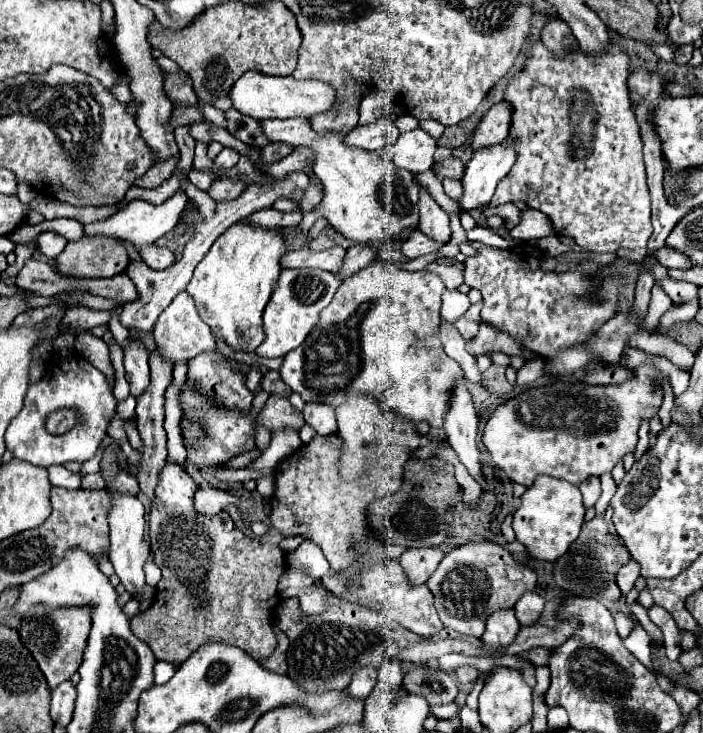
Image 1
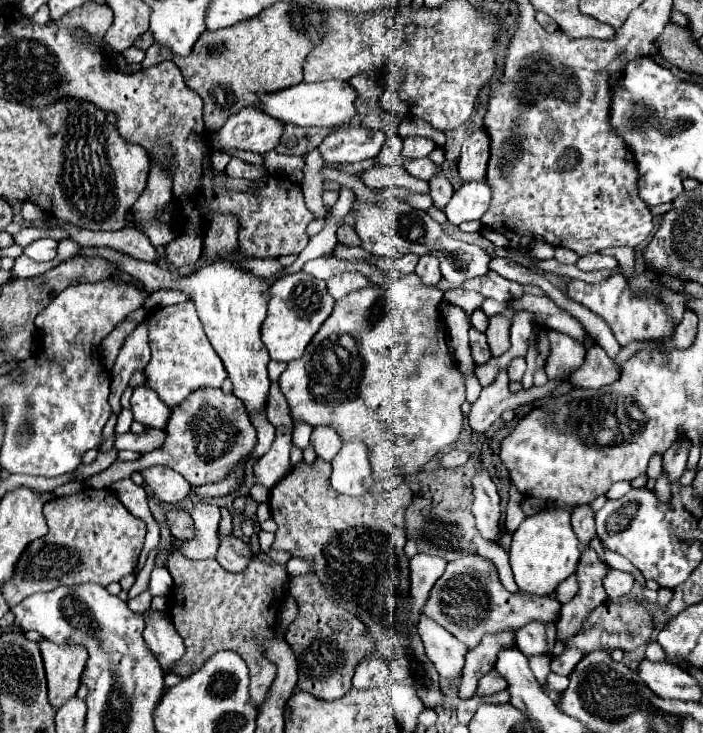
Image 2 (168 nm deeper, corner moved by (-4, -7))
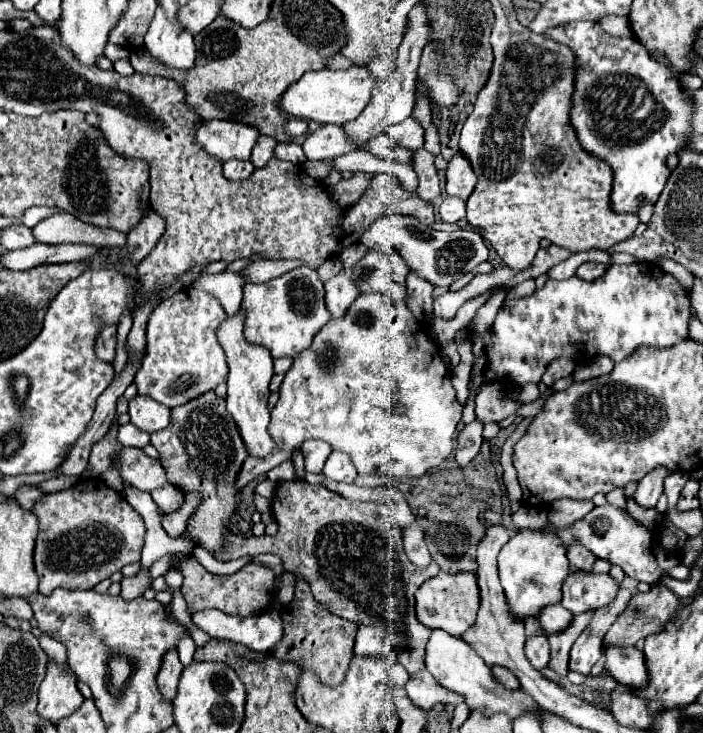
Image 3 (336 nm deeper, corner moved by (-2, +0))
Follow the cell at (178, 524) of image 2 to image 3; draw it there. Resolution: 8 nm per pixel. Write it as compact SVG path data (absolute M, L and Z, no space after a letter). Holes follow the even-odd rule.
M303 479L281 481L277 483L275 495L271 499L271 510L278 524L277 535L269 537L239 537L227 533L223 547L211 553L219 561L233 561L241 557L257 557L259 553L273 553L283 559L283 565L289 573L301 575L309 585L319 603L323 603L331 613L353 621L357 625L385 625L389 639L397 649L399 663L411 673L425 669L425 645L429 641L431 629L421 625L413 609L413 593L427 579L439 573L439 567L433 563L429 569L417 569L403 551L403 533L395 519L395 505L383 501L347 501L345 497L327 491L323 485L311 485Z

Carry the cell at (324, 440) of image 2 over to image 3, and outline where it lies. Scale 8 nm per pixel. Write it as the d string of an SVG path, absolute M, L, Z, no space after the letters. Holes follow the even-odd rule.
M307 439L301 445L301 451L305 455L305 469L311 473L321 473L327 457L331 455L331 447L325 445L323 439Z

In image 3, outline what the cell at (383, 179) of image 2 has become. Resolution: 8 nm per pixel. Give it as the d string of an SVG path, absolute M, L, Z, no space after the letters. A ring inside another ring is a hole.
M355 173L351 179L341 179L337 185L333 185L329 189L329 197L339 205L339 207L345 207L345 205L351 205L355 201L361 199L361 195L367 191L369 187L369 181L371 181L371 173Z

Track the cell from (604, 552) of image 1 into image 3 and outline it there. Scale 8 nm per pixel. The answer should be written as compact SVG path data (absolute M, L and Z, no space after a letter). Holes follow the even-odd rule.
M585 611L579 615L573 615L573 621L565 631L551 633L549 635L549 645L551 645L551 661L549 667L557 671L561 677L567 675L567 663L569 663L569 649L573 641L583 633L583 629L589 625L593 617L593 611Z

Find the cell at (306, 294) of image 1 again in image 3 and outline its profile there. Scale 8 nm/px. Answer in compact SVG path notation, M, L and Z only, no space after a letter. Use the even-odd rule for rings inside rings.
M307 265L265 283L247 283L241 303L243 311L247 313L247 341L267 347L273 357L293 357L295 353L307 349L313 335L321 329L321 325L325 325L325 321L331 319L323 295L323 281L319 279L319 273Z

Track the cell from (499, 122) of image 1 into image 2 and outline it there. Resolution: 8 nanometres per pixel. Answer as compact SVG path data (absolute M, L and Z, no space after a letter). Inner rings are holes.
M483 128L475 130L461 148L461 156L457 162L459 178L465 184L467 180L483 180L489 162L489 138Z

